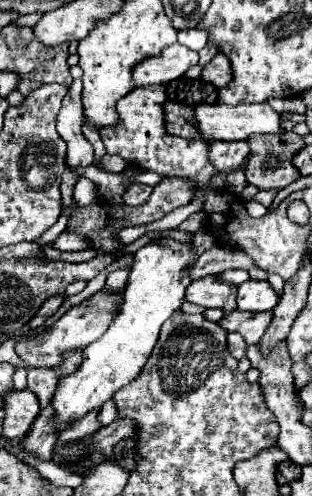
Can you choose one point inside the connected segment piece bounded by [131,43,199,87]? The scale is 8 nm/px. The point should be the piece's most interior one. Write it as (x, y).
(175, 60)

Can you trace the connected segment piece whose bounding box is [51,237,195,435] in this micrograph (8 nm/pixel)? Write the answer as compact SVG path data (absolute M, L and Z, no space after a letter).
M161 239L161 245L145 245L135 253L135 263L131 267L123 303L115 315L109 329L83 351L83 361L79 369L71 375L59 379L55 395L51 399L53 417L51 425L59 435L73 423L81 421L87 413L103 407L119 389L129 385L145 367L161 325L181 307L185 299L185 287L191 283L189 267L193 265L187 243L177 243L173 239Z

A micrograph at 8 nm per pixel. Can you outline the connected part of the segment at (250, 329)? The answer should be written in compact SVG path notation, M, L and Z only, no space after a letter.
M233 311L227 313L217 325L223 327L227 333L235 331L239 333L247 345L257 345L267 329L267 325L271 323L273 313L271 311L263 311L263 313L247 313L247 311Z

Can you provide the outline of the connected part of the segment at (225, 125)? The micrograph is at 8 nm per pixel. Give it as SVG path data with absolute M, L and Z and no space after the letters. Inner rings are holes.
M267 103L261 105L195 105L195 123L199 129L199 135L205 141L243 141L247 139L251 133L277 133L281 129L279 121L281 115L275 113L275 109L271 109Z

